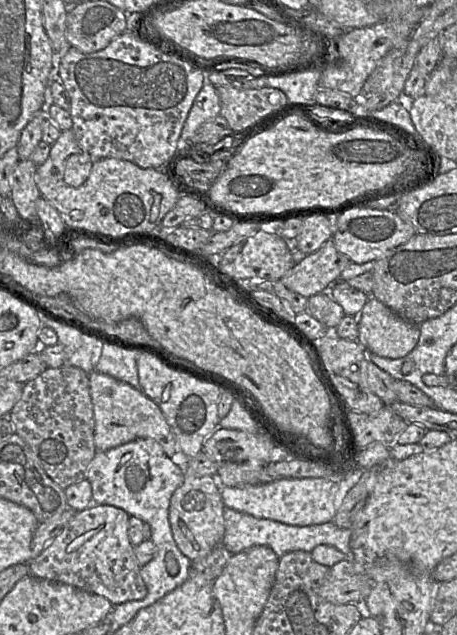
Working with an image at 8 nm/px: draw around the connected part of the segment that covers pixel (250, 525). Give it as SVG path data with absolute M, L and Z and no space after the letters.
M230 508L224 511L223 516L225 534L220 545L223 545L232 554L242 552L253 546L269 546L280 558L288 552L298 550L311 552L318 545L329 545L340 550L347 558L352 558L351 529L339 528L333 521L310 526L294 526L270 519L256 518Z

